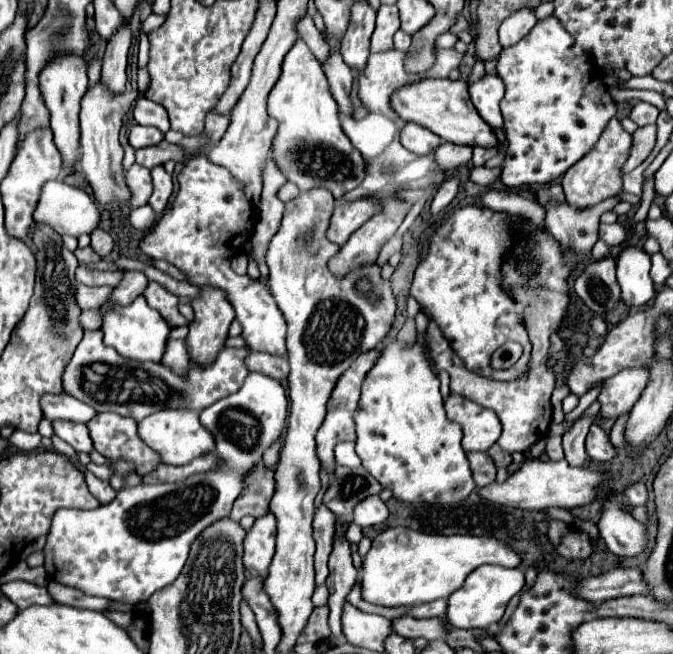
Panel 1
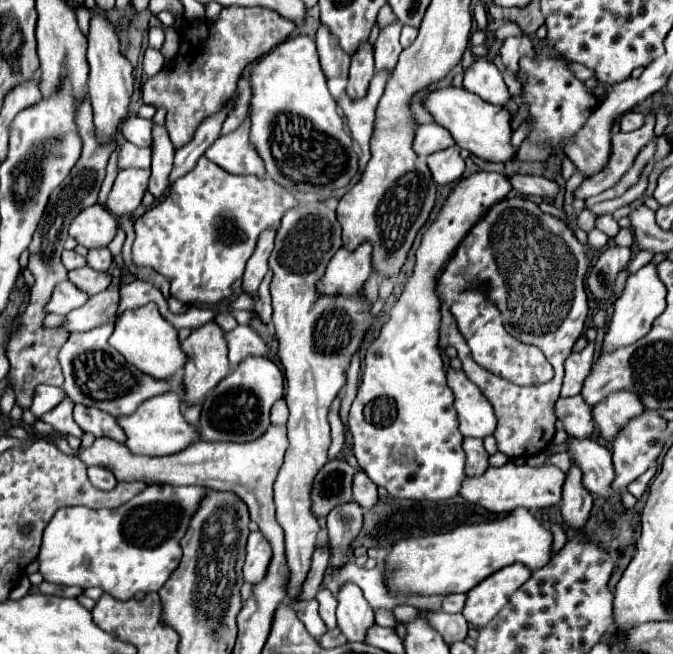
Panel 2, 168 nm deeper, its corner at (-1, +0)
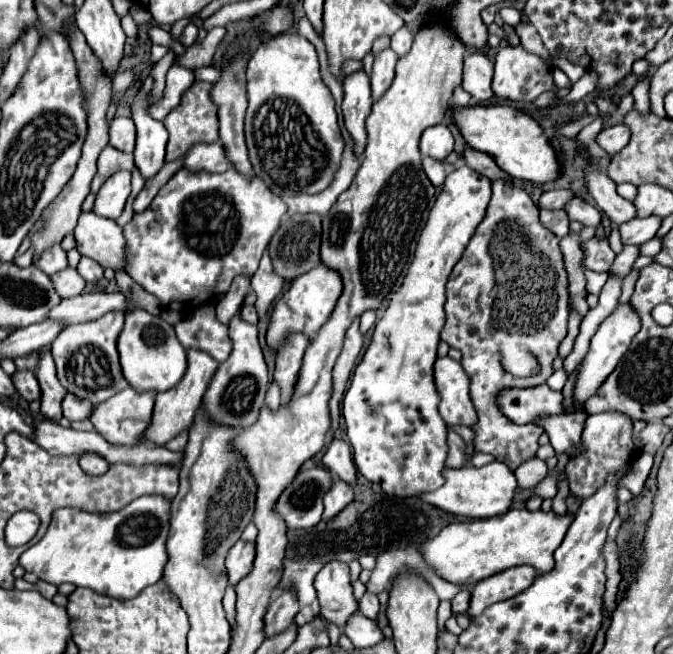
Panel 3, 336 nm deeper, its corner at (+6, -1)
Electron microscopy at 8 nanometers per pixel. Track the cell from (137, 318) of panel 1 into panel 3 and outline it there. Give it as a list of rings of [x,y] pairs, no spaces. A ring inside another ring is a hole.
[[[135,309],[125,315],[125,327],[117,339],[117,351],[123,375],[137,391],[167,391],[177,385],[187,367],[187,355],[181,343],[177,343],[173,325],[147,313],[145,309]]]

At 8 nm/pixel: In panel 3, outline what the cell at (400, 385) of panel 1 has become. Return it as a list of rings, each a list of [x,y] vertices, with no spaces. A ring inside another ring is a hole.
[[[467,165],[457,167],[447,175],[435,205],[429,211],[429,219],[421,229],[413,261],[403,277],[403,283],[389,297],[389,305],[377,321],[371,343],[357,365],[351,385],[343,397],[343,417],[347,423],[347,439],[353,451],[353,461],[357,471],[371,483],[379,483],[381,491],[393,497],[417,497],[439,489],[445,483],[443,469],[447,459],[447,425],[439,415],[439,391],[433,379],[433,367],[437,361],[439,333],[445,323],[443,303],[445,303],[445,283],[447,277],[465,251],[469,239],[473,237],[477,225],[485,217],[485,209],[491,199],[491,181],[473,171]]]

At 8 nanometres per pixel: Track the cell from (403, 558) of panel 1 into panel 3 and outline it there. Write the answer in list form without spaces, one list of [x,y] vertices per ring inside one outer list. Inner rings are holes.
[[[513,507],[505,515],[491,519],[471,519],[451,523],[435,539],[421,543],[419,553],[425,563],[445,581],[455,585],[475,585],[477,581],[491,577],[503,569],[515,565],[531,565],[541,573],[553,569],[553,551],[563,541],[573,517],[559,517],[553,511],[531,513],[527,509]]]

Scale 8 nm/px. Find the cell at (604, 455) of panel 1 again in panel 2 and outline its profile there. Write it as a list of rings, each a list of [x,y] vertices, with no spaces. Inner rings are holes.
[[[580,394],[570,398],[558,398],[554,406],[556,418],[564,424],[566,432],[576,438],[590,438],[594,432],[594,420],[590,406]]]

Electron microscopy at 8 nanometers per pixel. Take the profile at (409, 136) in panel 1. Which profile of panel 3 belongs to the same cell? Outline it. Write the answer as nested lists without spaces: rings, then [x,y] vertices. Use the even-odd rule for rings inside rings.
[[[439,123],[423,131],[419,141],[421,155],[429,155],[433,159],[445,159],[453,151],[453,135],[447,125]]]

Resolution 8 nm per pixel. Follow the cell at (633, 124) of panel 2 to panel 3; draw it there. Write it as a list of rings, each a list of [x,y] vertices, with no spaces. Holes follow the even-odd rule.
[[[619,123],[619,125],[615,125],[615,127],[609,127],[609,129],[601,131],[601,133],[597,135],[597,143],[599,143],[607,153],[615,155],[615,153],[619,153],[619,151],[629,143],[629,137],[631,137],[629,127],[623,125],[623,123]]]

